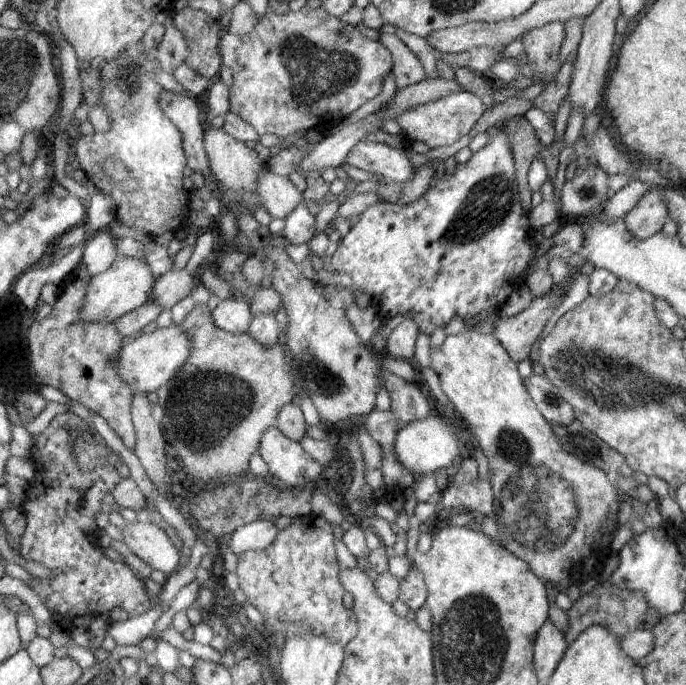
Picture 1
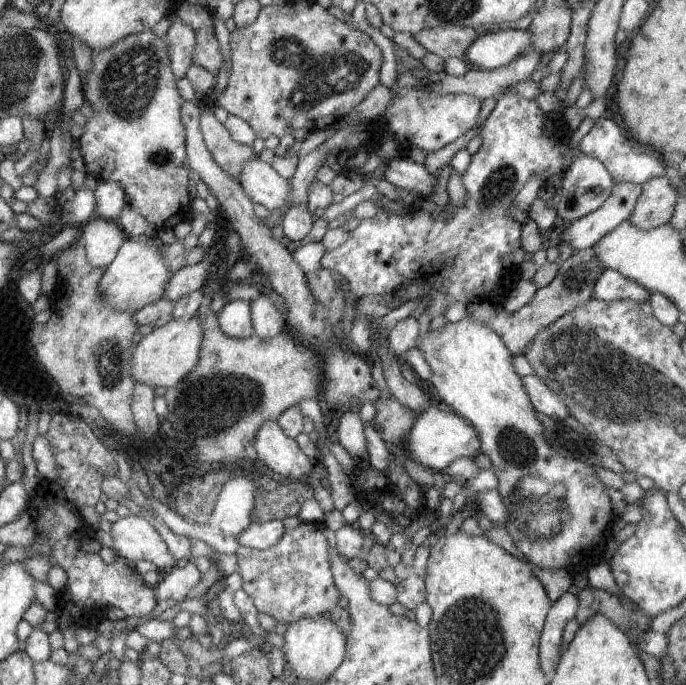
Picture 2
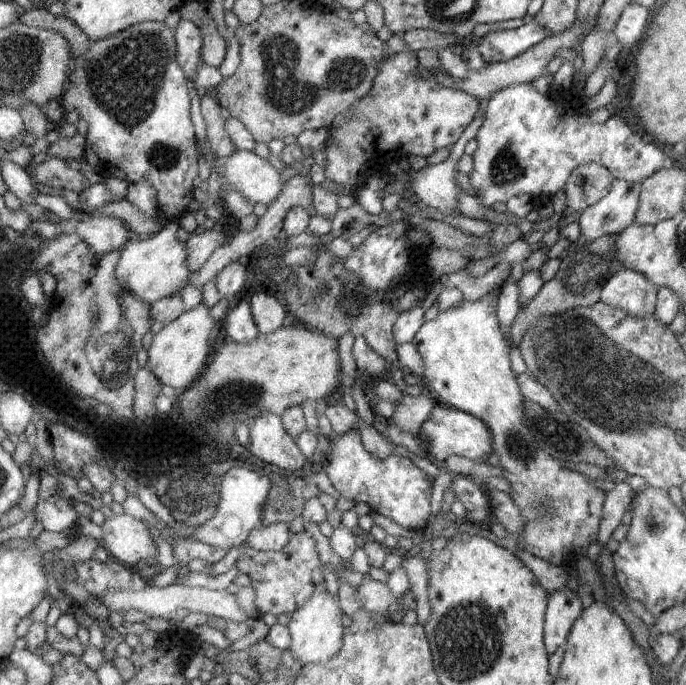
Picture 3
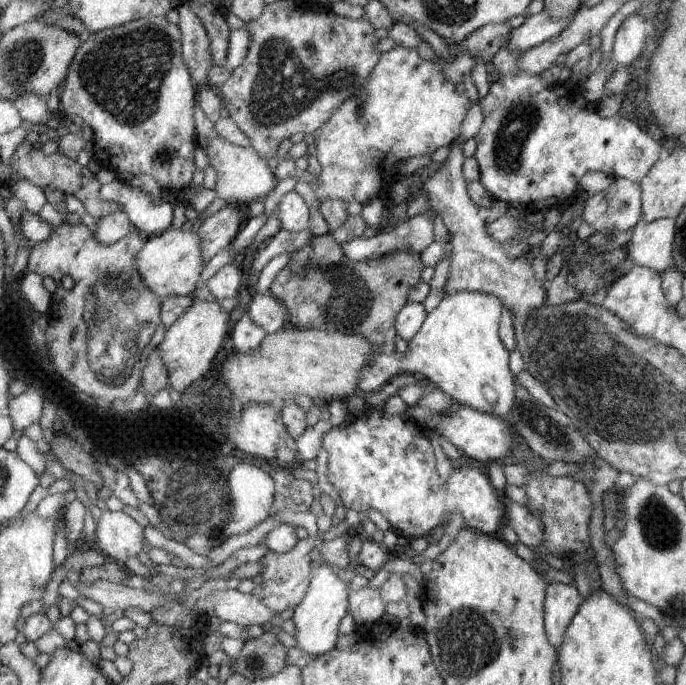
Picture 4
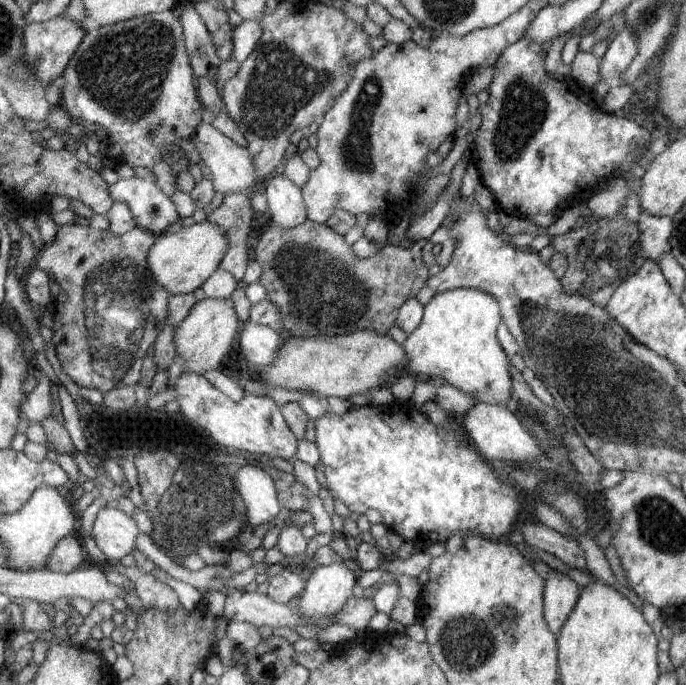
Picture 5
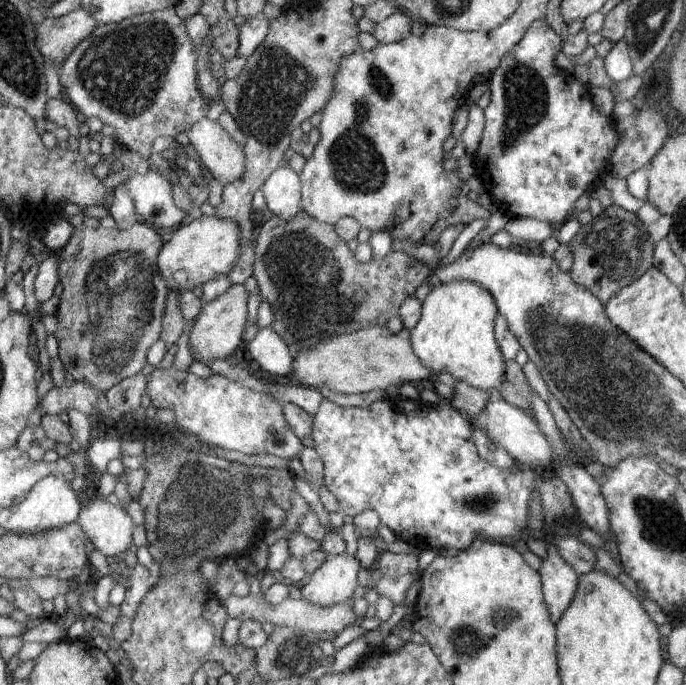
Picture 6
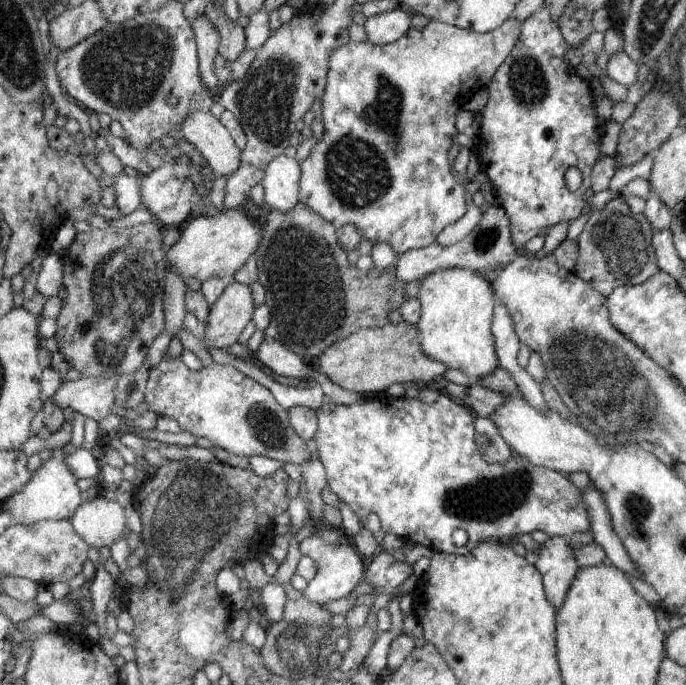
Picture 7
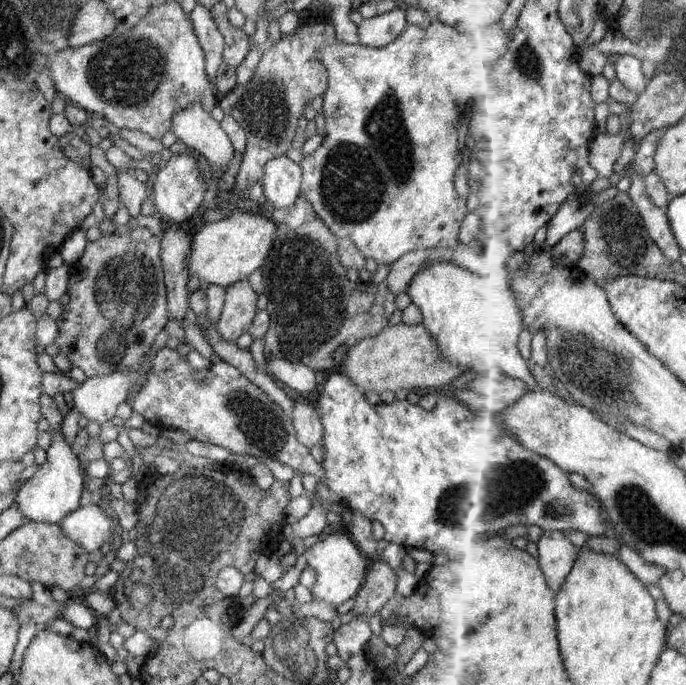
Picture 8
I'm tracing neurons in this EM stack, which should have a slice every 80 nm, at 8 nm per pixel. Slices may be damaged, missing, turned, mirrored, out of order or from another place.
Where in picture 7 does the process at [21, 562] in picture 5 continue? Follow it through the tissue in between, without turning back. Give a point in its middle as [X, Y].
[53, 495]

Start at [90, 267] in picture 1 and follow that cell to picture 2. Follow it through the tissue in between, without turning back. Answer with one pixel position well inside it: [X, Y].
[101, 239]

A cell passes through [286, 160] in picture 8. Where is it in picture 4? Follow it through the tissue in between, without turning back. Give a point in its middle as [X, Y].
[294, 215]

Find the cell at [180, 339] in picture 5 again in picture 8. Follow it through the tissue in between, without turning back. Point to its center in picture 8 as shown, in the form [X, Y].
[242, 300]

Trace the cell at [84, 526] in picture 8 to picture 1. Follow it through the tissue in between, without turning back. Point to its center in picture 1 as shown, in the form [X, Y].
[148, 542]

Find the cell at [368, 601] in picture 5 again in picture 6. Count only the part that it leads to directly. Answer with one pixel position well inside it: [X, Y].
[297, 614]

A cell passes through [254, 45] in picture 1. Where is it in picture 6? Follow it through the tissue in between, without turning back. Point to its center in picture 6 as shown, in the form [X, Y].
[293, 75]

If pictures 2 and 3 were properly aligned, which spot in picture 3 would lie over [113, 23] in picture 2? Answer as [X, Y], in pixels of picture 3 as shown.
[113, 23]

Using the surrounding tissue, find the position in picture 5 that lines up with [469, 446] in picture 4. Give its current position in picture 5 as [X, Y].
[469, 446]

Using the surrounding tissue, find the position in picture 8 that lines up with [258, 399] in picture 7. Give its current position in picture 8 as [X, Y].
[258, 405]

